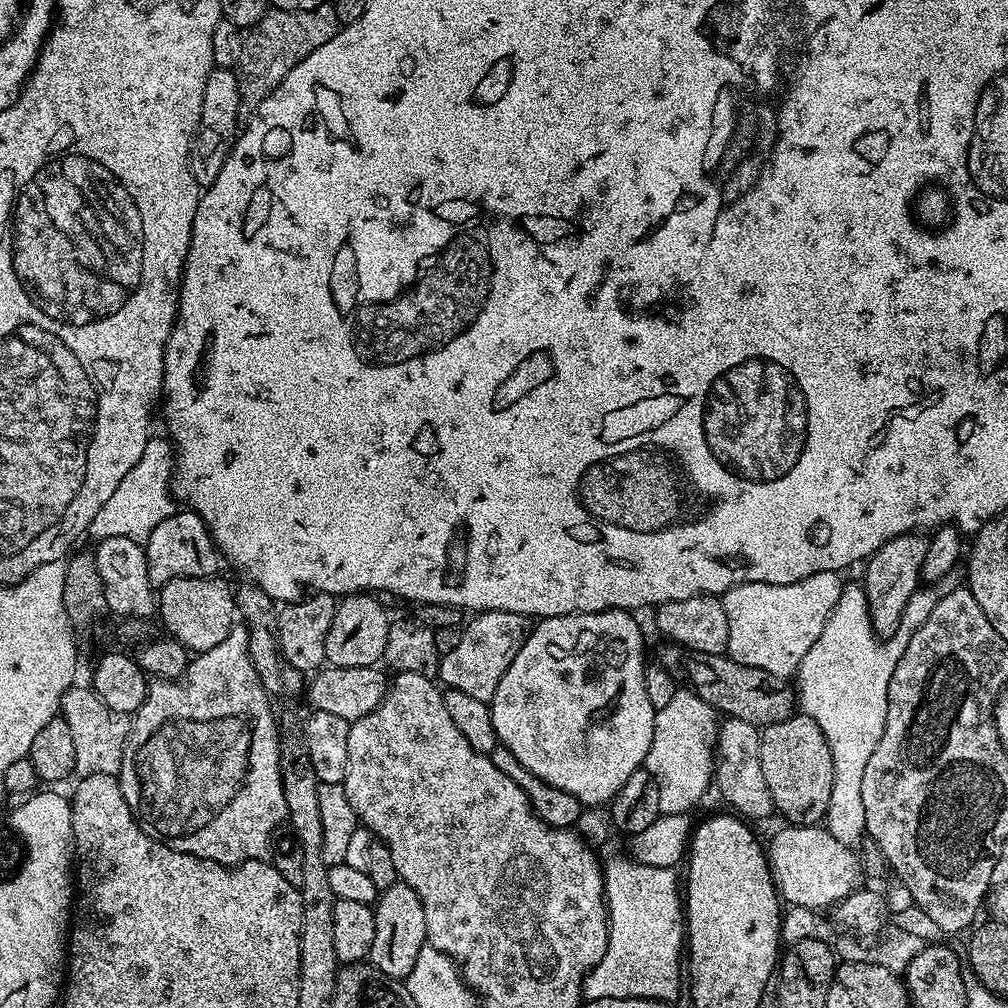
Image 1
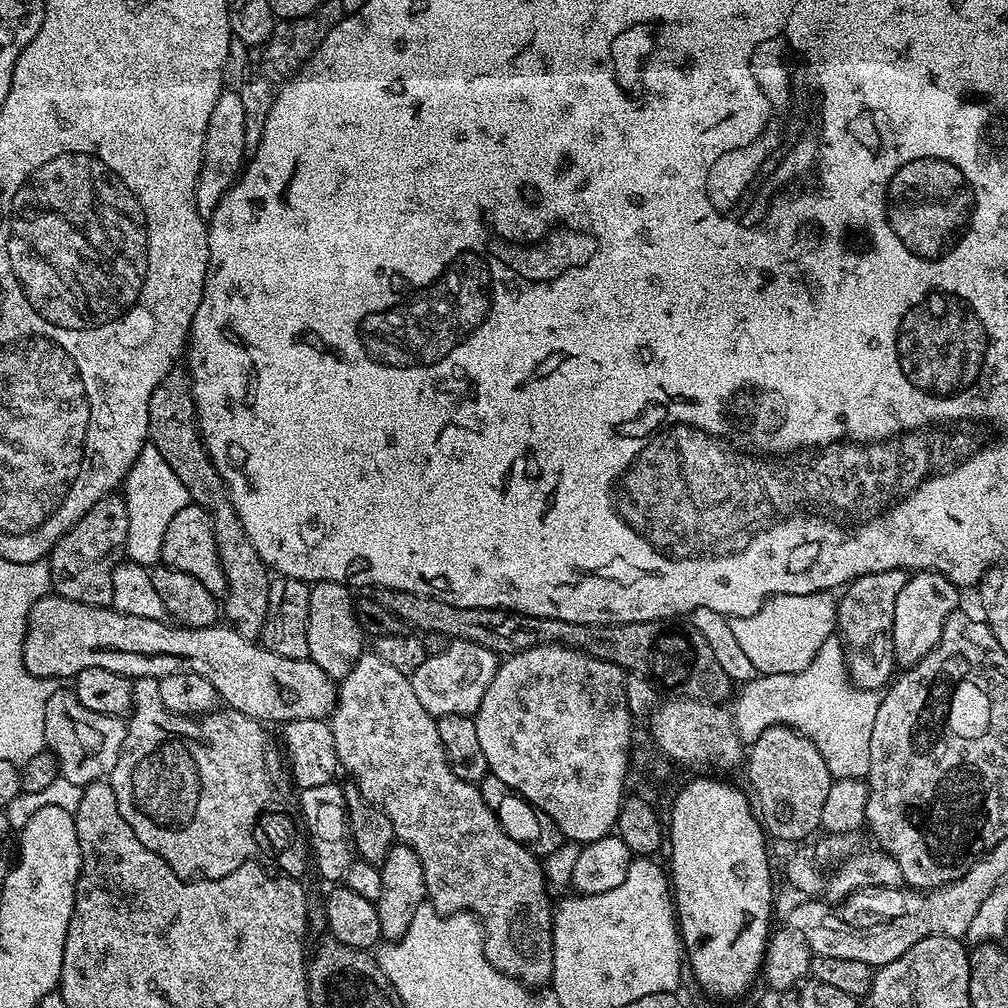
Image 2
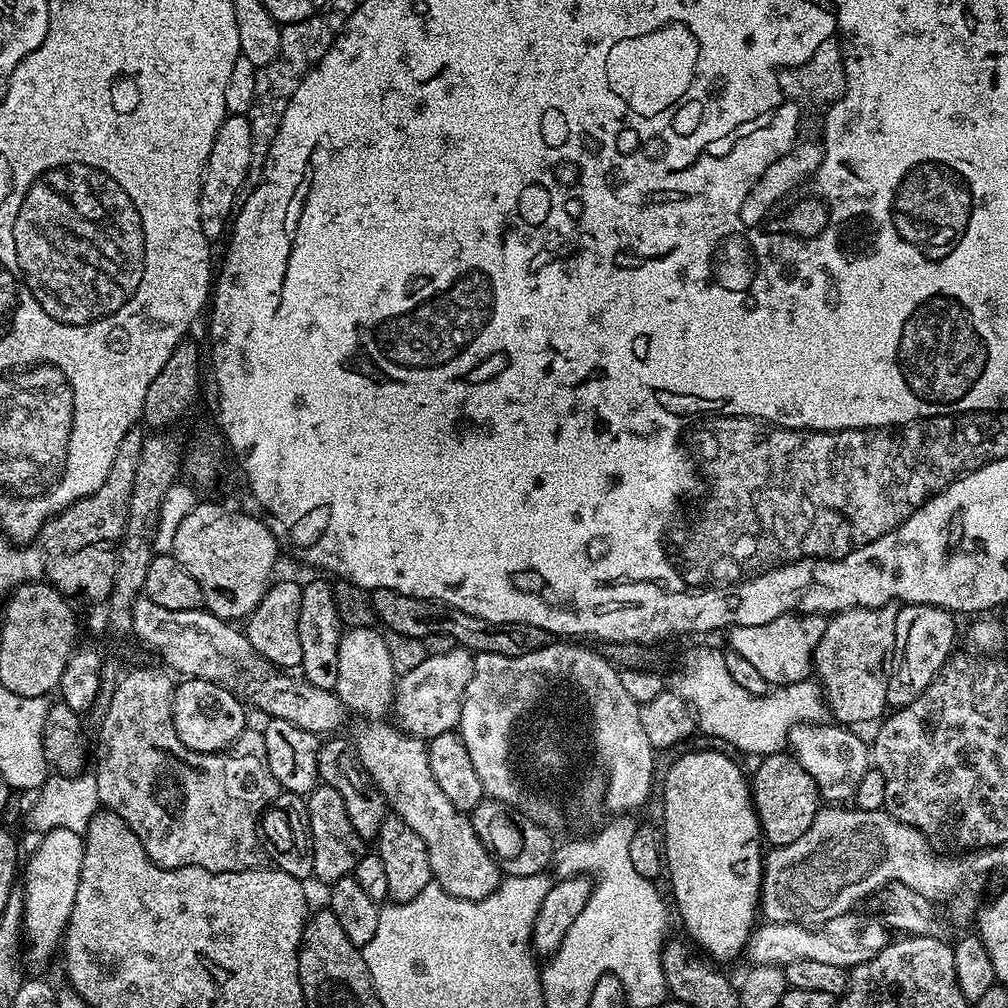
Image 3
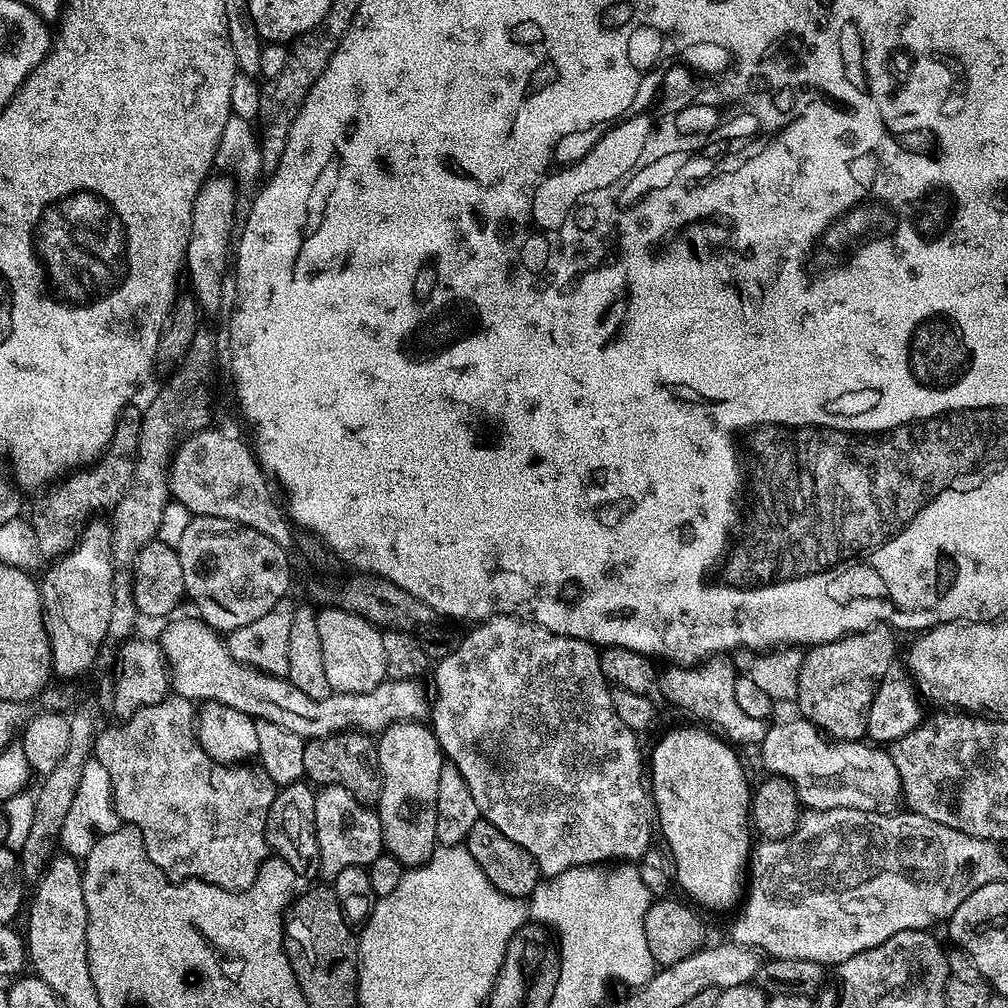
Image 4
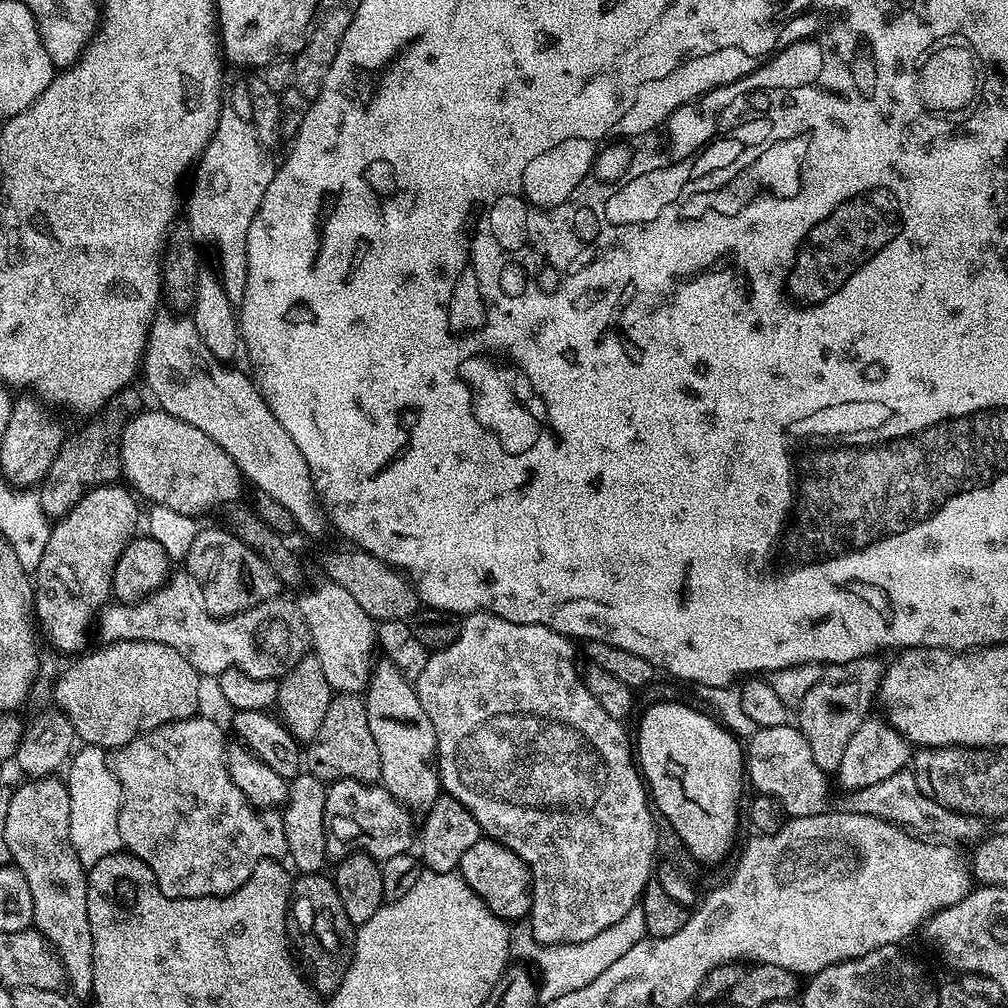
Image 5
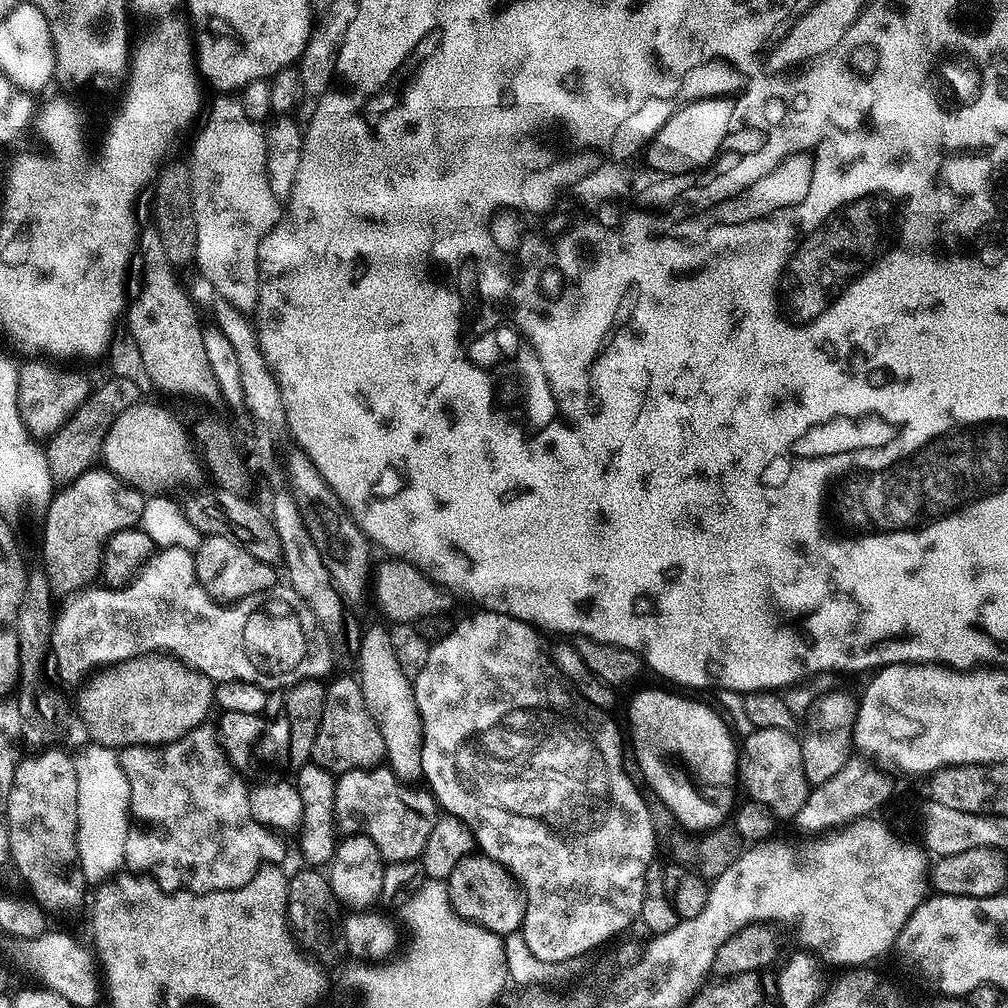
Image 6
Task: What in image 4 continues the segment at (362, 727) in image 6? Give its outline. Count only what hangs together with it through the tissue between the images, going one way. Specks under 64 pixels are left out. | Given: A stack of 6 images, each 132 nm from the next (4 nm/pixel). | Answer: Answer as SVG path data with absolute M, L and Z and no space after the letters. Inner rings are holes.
M349 730L335 732L333 736L318 736L309 739L304 746L302 766L305 777L316 776L315 783L317 785L342 786L346 790L350 790L350 794L354 794L354 798L358 798L360 804L372 806L380 799L380 791L382 790L380 763L371 735Z

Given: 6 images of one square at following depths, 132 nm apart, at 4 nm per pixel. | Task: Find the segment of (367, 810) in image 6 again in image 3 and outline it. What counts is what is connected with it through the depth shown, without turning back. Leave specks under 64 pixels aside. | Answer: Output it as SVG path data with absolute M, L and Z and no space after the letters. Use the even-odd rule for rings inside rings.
M320 782L306 797L308 809L308 825L312 835L312 849L314 850L314 870L312 876L320 879L324 886L330 886L338 878L353 875L362 862L366 851L366 842L350 826L350 814L346 814L346 802L342 802L342 794L334 790L329 784Z

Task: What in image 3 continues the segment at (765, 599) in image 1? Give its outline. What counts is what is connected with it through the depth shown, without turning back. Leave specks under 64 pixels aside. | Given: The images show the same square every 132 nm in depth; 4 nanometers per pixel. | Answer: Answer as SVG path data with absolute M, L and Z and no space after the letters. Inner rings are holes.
M785 614L766 622L762 626L738 626L727 629L726 636L732 640L740 640L738 650L744 656L751 656L754 667L757 668L762 678L766 678L769 685L783 686L796 684L799 680L807 680L813 675L812 655L826 630L828 620L820 614Z

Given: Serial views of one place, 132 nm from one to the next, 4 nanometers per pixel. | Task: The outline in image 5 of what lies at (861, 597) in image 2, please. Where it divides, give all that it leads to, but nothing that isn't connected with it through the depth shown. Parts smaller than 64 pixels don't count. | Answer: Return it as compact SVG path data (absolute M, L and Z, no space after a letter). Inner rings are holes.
M871 654L854 658L850 662L827 665L822 678L818 678L814 690L810 690L810 694L806 694L806 698L801 700L798 705L798 713L800 712L798 727L806 738L806 742L810 742L810 754L814 758L814 762L818 762L818 766L825 774L835 773L839 769L842 754L846 754L846 745L850 743L850 738L854 738L854 730L858 730L858 726L862 726L862 722L868 719L873 711L872 703L875 700L877 703L880 686L884 683L886 667L885 661L880 661L878 657L879 655Z

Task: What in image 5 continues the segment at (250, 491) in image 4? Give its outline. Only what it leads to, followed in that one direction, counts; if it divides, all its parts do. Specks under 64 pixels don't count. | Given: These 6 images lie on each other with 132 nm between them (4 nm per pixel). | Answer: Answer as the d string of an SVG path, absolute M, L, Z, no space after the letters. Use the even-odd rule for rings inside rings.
M141 410L128 421L120 439L120 467L123 479L125 481L128 479L127 483L141 497L144 495L153 505L168 506L179 514L195 518L202 517L202 514L214 508L237 503L242 488L246 486L240 467L208 434L203 433L196 426L190 426L190 422L180 421L161 410L154 410L154 412Z

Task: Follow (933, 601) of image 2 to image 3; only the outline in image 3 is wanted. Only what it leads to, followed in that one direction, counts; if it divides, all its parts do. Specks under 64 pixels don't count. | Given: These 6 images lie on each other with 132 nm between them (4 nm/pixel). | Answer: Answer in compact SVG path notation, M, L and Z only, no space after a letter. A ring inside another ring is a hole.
M905 604L896 619L896 641L892 670L888 673L886 702L895 710L914 702L940 673L940 667L953 655L956 644L956 620L953 613L933 604Z

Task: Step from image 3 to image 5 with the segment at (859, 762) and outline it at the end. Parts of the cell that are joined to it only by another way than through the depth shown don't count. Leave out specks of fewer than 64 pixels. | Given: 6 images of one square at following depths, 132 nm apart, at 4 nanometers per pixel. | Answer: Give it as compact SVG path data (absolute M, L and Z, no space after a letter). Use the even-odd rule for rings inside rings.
M791 723L756 729L746 744L746 776L757 793L772 797L789 817L813 816L829 807L829 777L814 762L810 742ZM911 770L890 774L890 778L882 778L882 782L874 786L858 788L849 791L847 795L847 811L888 820L892 824L899 824L901 828L907 828L921 837L931 838L937 842L976 842L982 836L979 826L981 823L975 817L962 815L939 804L931 794L921 790L916 781L916 773Z

